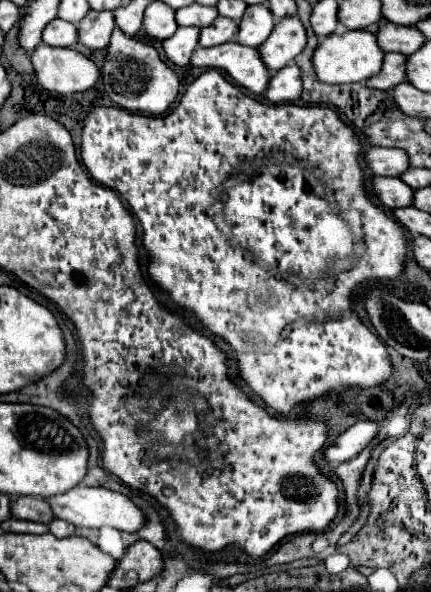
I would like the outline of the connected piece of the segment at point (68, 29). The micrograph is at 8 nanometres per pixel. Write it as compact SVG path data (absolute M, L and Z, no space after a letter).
M54 18L42 32L42 42L50 46L72 46L76 40L76 26L60 18Z

